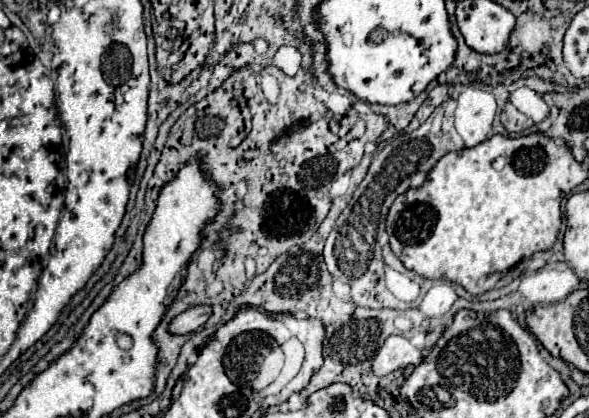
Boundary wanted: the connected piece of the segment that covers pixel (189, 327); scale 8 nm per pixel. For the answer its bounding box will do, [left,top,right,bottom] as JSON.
[170,306,212,334]

